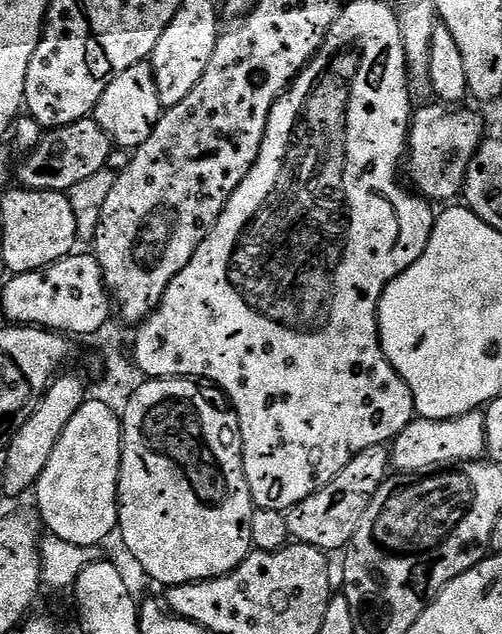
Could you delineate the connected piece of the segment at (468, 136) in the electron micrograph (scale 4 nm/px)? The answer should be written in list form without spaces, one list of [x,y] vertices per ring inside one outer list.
[[[437,101],[431,102],[431,107],[422,107],[413,112],[410,120],[410,141],[408,144],[408,167],[410,163],[410,179],[414,182],[413,190],[417,192],[421,198],[427,201],[435,201],[434,199],[450,199],[446,201],[454,201],[454,199],[463,194],[466,186],[466,174],[468,173],[468,165],[472,161],[472,157],[477,153],[479,145],[484,141],[484,134],[482,135],[482,119],[474,111],[465,111],[467,108],[462,105],[443,105]]]

